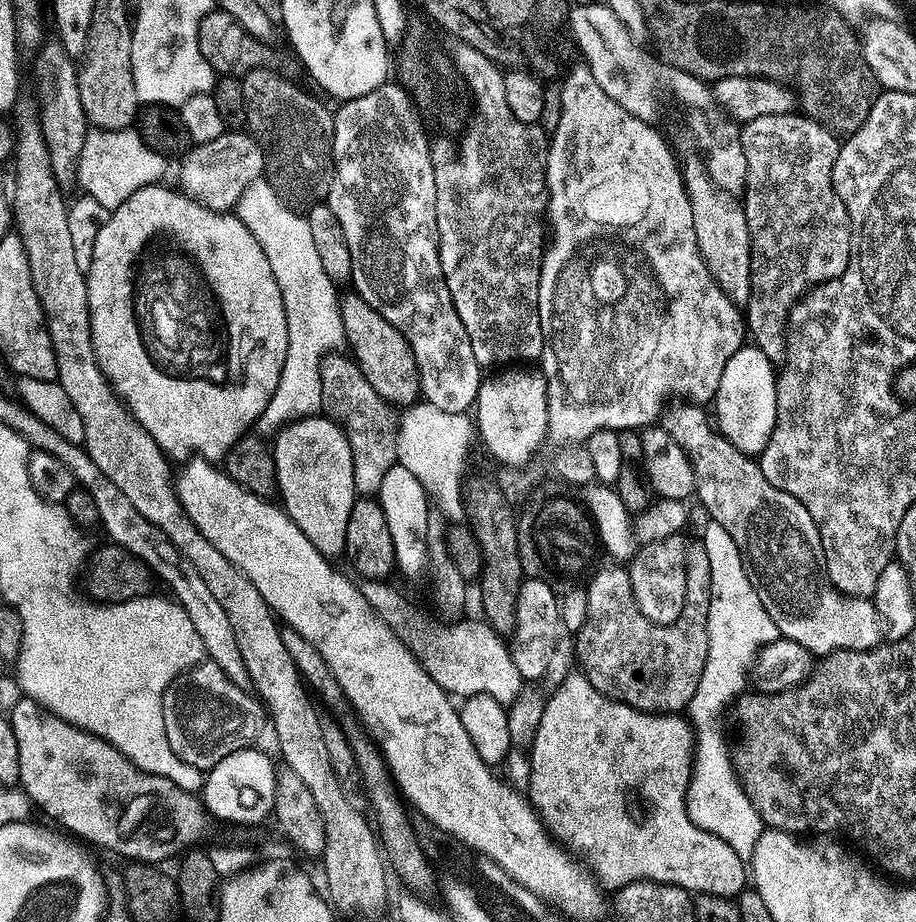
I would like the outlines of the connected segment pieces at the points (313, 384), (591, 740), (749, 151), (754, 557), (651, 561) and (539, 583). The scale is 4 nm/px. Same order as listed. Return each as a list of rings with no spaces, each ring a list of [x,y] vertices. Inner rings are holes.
[[[264,178],[242,190],[242,198],[234,209],[246,230],[254,234],[258,246],[262,246],[266,262],[270,262],[270,270],[274,270],[278,290],[282,290],[286,310],[288,345],[282,378],[278,378],[278,390],[274,390],[266,410],[262,410],[254,425],[255,431],[265,438],[279,432],[285,424],[315,416],[321,411],[320,360],[335,353],[339,349],[336,347],[345,343],[338,292],[336,296],[337,285],[328,277],[326,270],[322,270],[307,215],[300,213],[299,216],[296,212],[299,211],[281,198]]]
[[[573,670],[556,689],[551,689],[545,702],[542,720],[538,725],[537,734],[530,749],[532,761],[528,764],[526,795],[531,800],[540,819],[544,821],[544,827],[566,848],[579,854],[583,863],[592,869],[601,885],[607,889],[619,890],[636,880],[652,879],[659,884],[673,884],[679,888],[685,888],[689,894],[705,892],[715,896],[735,898],[746,888],[746,861],[738,858],[738,854],[734,854],[734,850],[730,850],[730,846],[726,846],[726,842],[722,842],[722,838],[714,838],[714,834],[694,826],[694,822],[686,810],[686,794],[690,786],[692,762],[695,755],[696,734],[691,723],[683,715],[639,712],[629,704],[623,704],[620,700],[612,700],[598,690],[594,690],[594,686],[585,678],[583,672]]]
[[[795,111],[747,121],[740,129],[740,137],[746,154],[742,203],[752,243],[752,289],[746,305],[746,332],[751,343],[766,354],[772,365],[780,366],[788,359],[789,312],[813,288],[839,278],[850,262],[852,227],[846,206],[842,198],[838,198],[832,181],[841,141],[826,125]]]
[[[691,402],[672,403],[676,404],[669,403],[663,409],[658,420],[659,427],[664,428],[666,434],[670,434],[670,438],[682,446],[682,450],[686,450],[694,466],[695,499],[700,499],[701,506],[708,511],[707,519],[722,526],[722,530],[734,538],[734,546],[738,546],[744,559],[746,574],[762,606],[766,606],[766,614],[774,618],[774,626],[778,626],[781,637],[793,639],[816,658],[846,650],[866,652],[881,643],[885,630],[875,603],[868,598],[846,597],[828,581],[828,574],[824,570],[822,538],[806,506],[802,506],[798,498],[770,486],[770,482],[766,482],[766,474],[762,474],[759,463],[753,457],[739,452],[725,436],[714,431],[708,421],[709,413],[701,405]]]
[[[683,535],[662,538],[658,542],[643,545],[627,565],[630,595],[635,611],[655,624],[673,624],[682,614],[686,598],[686,566],[690,544]]]
[[[543,578],[535,579],[525,579],[520,587],[516,629],[510,642],[514,665],[518,666],[518,671],[525,681],[543,681],[544,675],[555,666],[556,659],[564,648],[564,639],[569,639],[570,636],[566,622],[562,622],[557,589]]]

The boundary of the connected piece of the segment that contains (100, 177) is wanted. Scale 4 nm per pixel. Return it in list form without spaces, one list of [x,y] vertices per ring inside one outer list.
[[[105,128],[89,129],[79,155],[77,183],[88,196],[101,202],[109,212],[145,186],[159,183],[166,172],[167,157],[150,150],[132,128],[110,131]]]

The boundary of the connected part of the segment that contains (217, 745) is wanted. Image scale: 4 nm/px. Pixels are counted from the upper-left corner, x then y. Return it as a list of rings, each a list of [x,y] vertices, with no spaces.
[[[210,659],[196,664],[193,668],[175,676],[160,703],[162,706],[162,722],[166,726],[166,742],[170,742],[170,750],[182,758],[190,766],[207,770],[214,767],[222,758],[234,754],[243,748],[251,748],[257,743],[260,731],[266,728],[266,713],[263,704],[248,688],[239,688],[223,673],[220,666]]]

